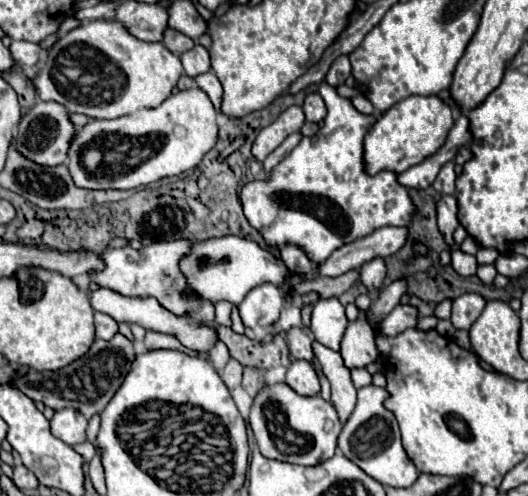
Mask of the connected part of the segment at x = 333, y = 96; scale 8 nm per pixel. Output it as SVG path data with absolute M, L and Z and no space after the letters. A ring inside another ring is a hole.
M322 82L318 86L318 94L324 98L328 116L324 118L322 132L302 138L302 142L268 174L264 182L250 182L242 188L240 200L244 206L244 214L248 222L264 236L270 246L282 244L298 244L316 264L324 262L336 248L354 242L362 236L372 234L382 226L406 226L412 218L414 206L410 202L408 190L396 182L394 172L380 172L376 176L368 176L364 172L362 160L362 142L368 128L376 122L376 114L362 114L358 112L348 98L342 98L334 86Z

